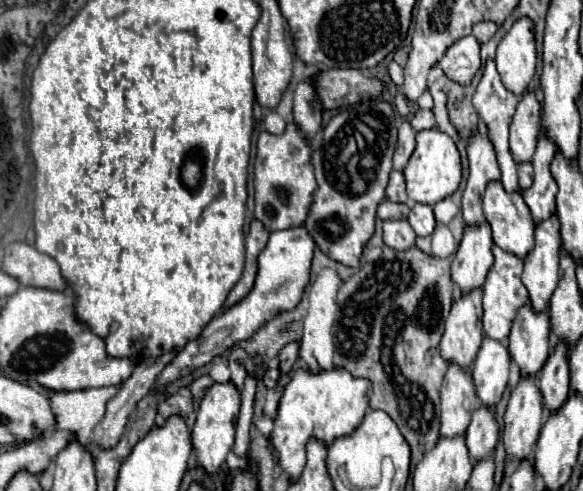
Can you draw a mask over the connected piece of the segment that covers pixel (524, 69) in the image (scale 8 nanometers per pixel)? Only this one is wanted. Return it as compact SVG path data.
M528 18L514 22L510 32L498 44L494 62L502 76L502 84L520 98L536 72L536 46L532 22Z

